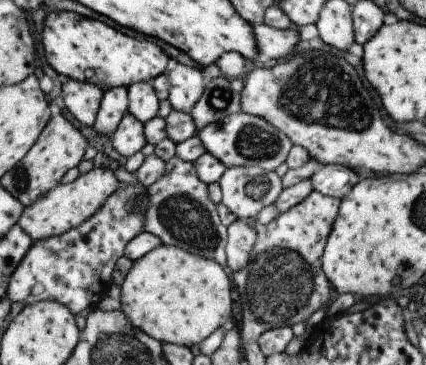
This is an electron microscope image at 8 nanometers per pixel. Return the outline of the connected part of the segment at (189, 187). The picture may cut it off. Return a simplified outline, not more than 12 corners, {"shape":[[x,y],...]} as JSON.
{"shape":[[192,162],[146,189],[142,230],[226,267],[226,228]]}

